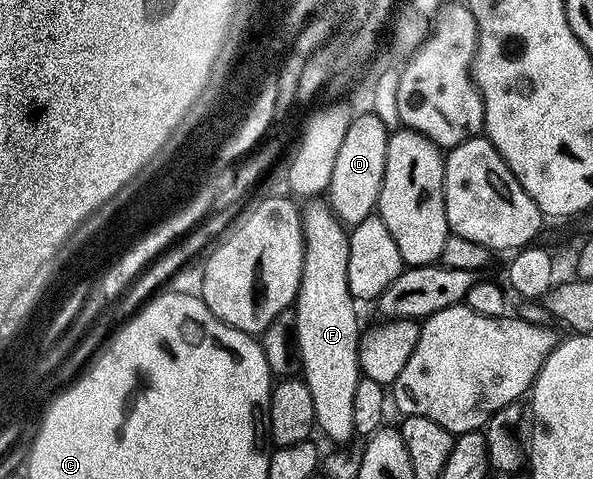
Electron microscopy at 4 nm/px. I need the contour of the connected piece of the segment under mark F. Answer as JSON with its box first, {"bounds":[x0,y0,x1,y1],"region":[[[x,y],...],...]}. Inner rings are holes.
{"bounds":[293,201,361,445],"region":[[[311,201],[308,207],[302,208],[303,216],[303,276],[301,277],[301,285],[299,292],[295,294],[295,302],[293,304],[293,314],[295,317],[294,333],[295,346],[299,353],[299,362],[301,364],[301,378],[303,382],[309,385],[309,393],[313,393],[313,409],[315,410],[315,426],[321,432],[324,431],[335,445],[347,445],[356,438],[355,418],[353,417],[353,393],[357,393],[357,381],[361,378],[359,369],[359,337],[361,334],[361,326],[359,327],[359,311],[357,308],[357,300],[351,295],[349,289],[349,234],[348,228],[339,222],[339,218],[335,216],[330,206],[323,201]]]}

